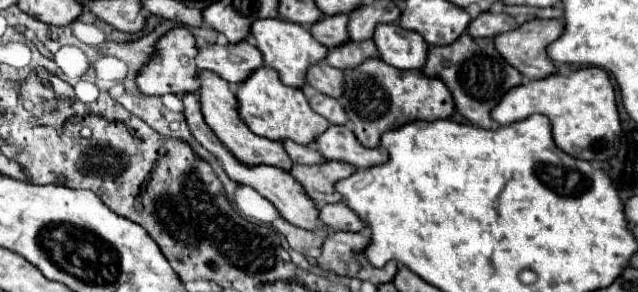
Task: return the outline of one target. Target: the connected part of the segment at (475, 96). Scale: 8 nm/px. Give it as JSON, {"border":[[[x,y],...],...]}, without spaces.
{"border":[[[467,33],[449,47],[431,47],[425,75],[441,79],[455,99],[455,109],[465,119],[483,129],[493,129],[495,123],[491,119],[491,109],[503,99],[509,89],[523,83],[521,73],[517,73],[517,69],[499,55],[493,39],[475,39]]]}

